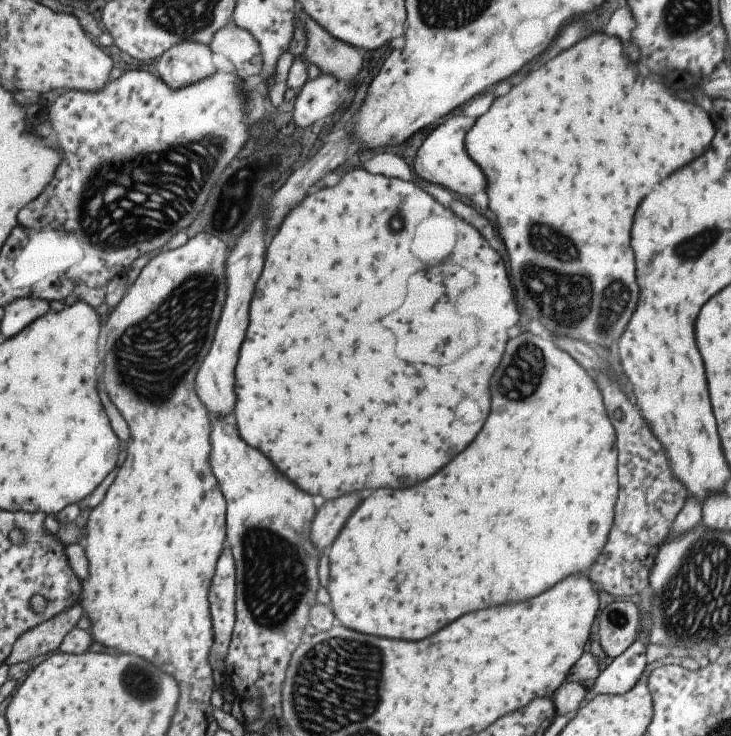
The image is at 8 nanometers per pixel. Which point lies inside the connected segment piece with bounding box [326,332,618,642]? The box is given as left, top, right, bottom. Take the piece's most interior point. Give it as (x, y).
(507, 518)

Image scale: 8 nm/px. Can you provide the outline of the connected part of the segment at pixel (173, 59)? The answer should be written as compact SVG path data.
M195 40L173 44L155 59L158 78L169 88L183 88L209 78L215 72L210 51L208 45Z

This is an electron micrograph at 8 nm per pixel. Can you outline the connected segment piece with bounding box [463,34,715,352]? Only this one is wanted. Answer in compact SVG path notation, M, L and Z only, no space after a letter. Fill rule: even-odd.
M593 34L589 38L579 40L567 52L551 58L547 64L543 64L541 68L527 74L525 82L521 82L519 86L513 86L505 96L495 98L493 104L489 106L489 110L483 116L479 116L473 126L467 130L463 144L465 144L467 156L479 166L479 170L483 172L483 176L487 180L484 190L487 196L487 211L495 214L499 236L505 242L505 250L509 256L509 278L511 278L511 286L515 290L519 308L525 310L533 320L539 320L539 324L549 332L555 332L555 334L565 332L565 336L569 336L569 338L585 340L585 344L590 345L591 348L609 348L615 352L615 340L617 340L619 332L623 330L623 326L627 324L627 320L635 308L635 302L637 302L637 286L635 286L635 276L633 276L633 252L631 252L631 246L627 246L633 214L635 214L639 202L645 198L645 194L655 184L659 184L661 172L663 172L661 166L667 160L665 156L679 154L683 158L683 162L691 162L701 154L697 150L697 146L709 146L709 142L713 140L713 134L715 134L711 122L710 113L705 112L699 106L693 106L693 104L673 98L659 84L653 84L651 80L637 78L635 68L629 66L625 62L625 58L621 56L619 40L607 38L605 34Z

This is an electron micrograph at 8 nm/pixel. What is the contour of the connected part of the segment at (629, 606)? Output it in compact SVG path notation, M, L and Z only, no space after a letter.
M615 600L601 610L598 618L599 646L605 657L615 658L635 640L638 608L630 600Z

